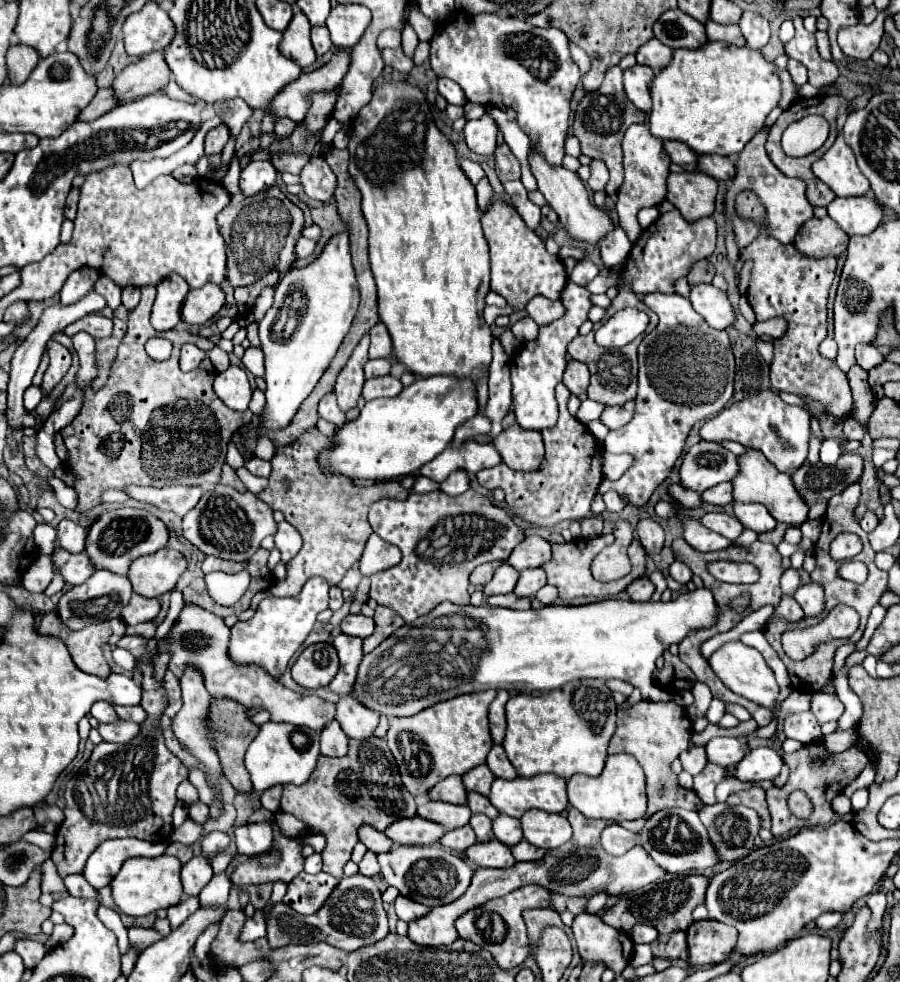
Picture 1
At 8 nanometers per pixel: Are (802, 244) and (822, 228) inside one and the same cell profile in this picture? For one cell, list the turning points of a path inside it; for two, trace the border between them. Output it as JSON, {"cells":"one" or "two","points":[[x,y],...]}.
{"cells":"one","points":[[816,242]]}

